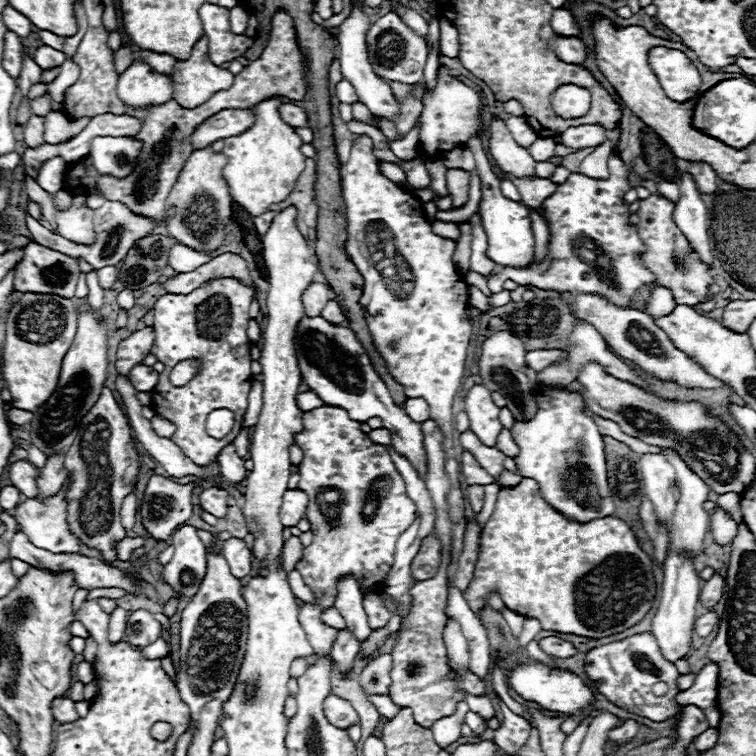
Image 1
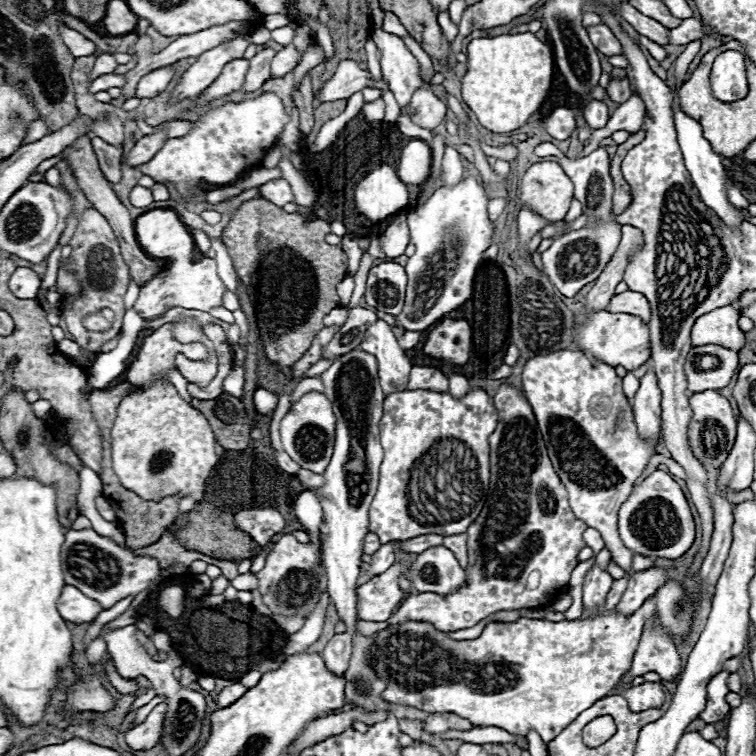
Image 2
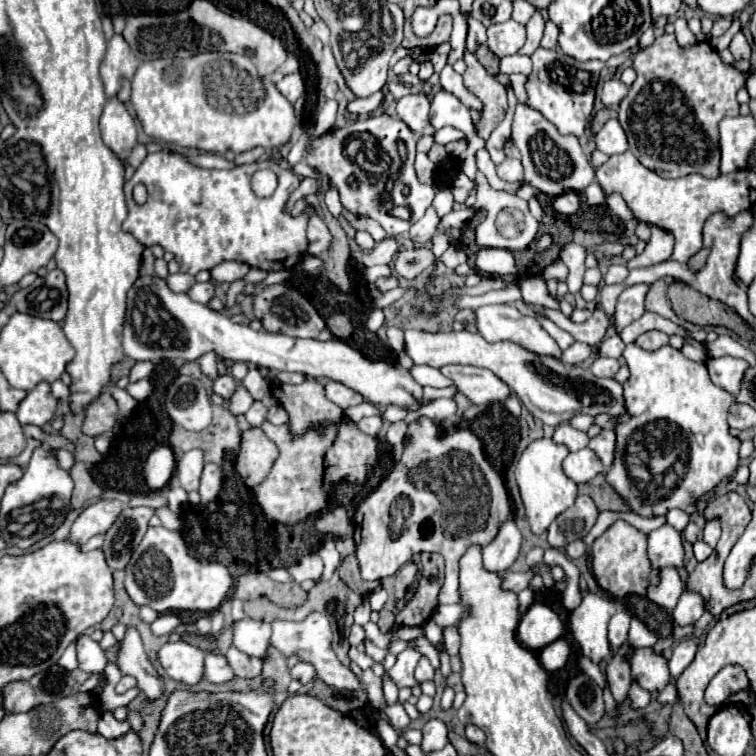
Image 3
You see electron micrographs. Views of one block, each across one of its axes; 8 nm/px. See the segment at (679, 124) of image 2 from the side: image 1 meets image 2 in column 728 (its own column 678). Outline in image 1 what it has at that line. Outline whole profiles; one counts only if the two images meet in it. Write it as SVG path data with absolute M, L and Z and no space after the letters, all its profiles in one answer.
M682 174L678 180L680 186L680 200L674 208L674 222L682 230L682 234L688 238L692 250L698 254L698 258L712 268L714 256L710 250L708 240L708 210L704 200L700 198L700 192L696 188L696 182L690 174Z

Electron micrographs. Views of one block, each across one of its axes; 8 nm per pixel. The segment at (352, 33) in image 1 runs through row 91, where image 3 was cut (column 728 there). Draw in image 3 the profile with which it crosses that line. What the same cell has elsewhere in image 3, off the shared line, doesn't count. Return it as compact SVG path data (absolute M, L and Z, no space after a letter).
M720 356L720 358L706 358L706 370L710 374L710 380L730 394L736 394L736 386L740 386L740 378L744 376L744 370L748 368L748 362L742 358L732 356Z

